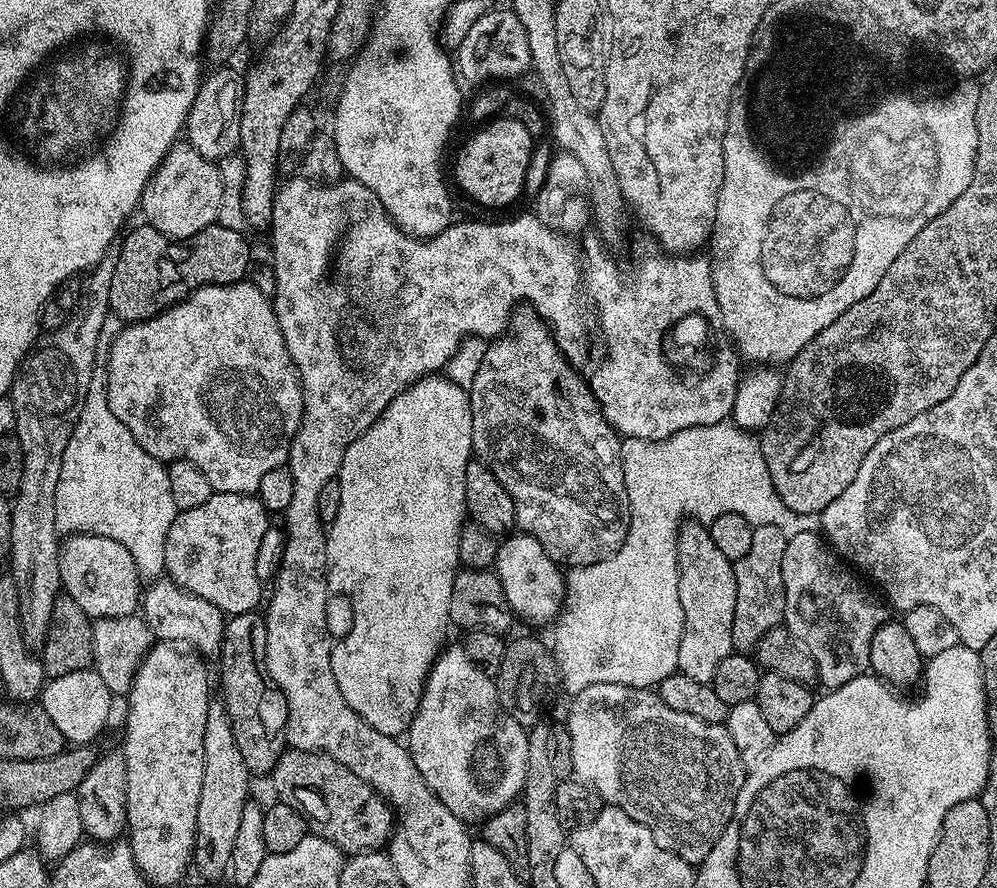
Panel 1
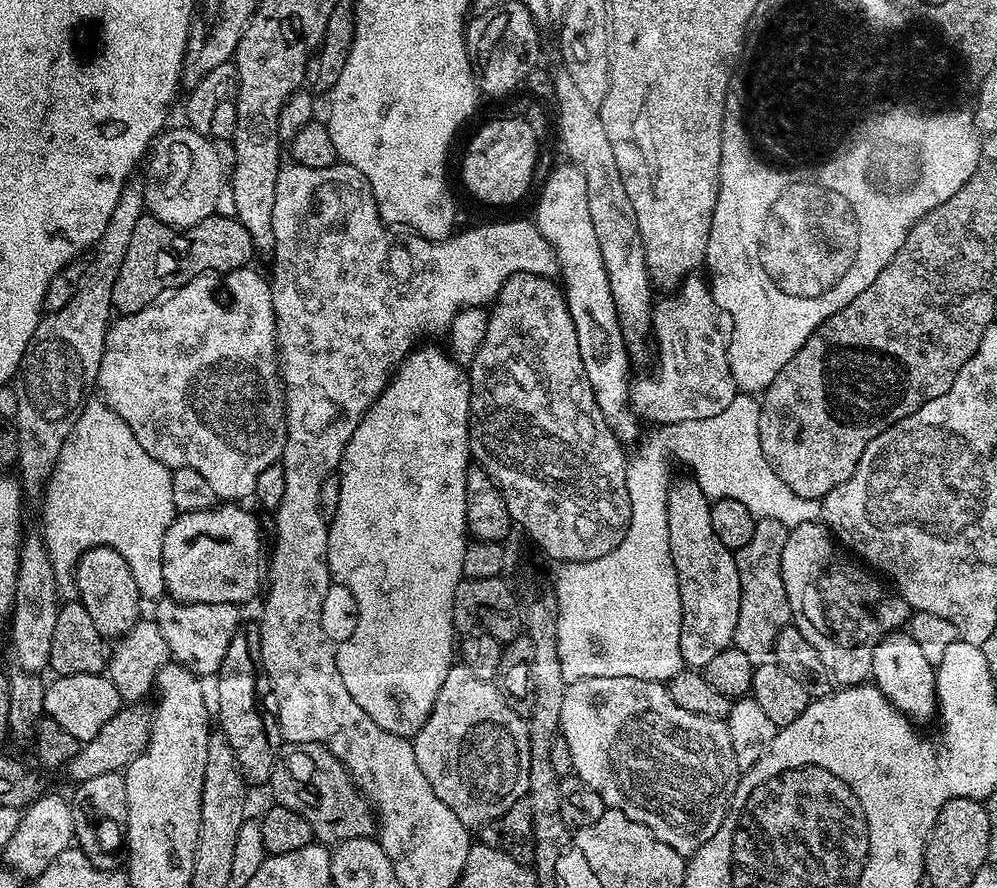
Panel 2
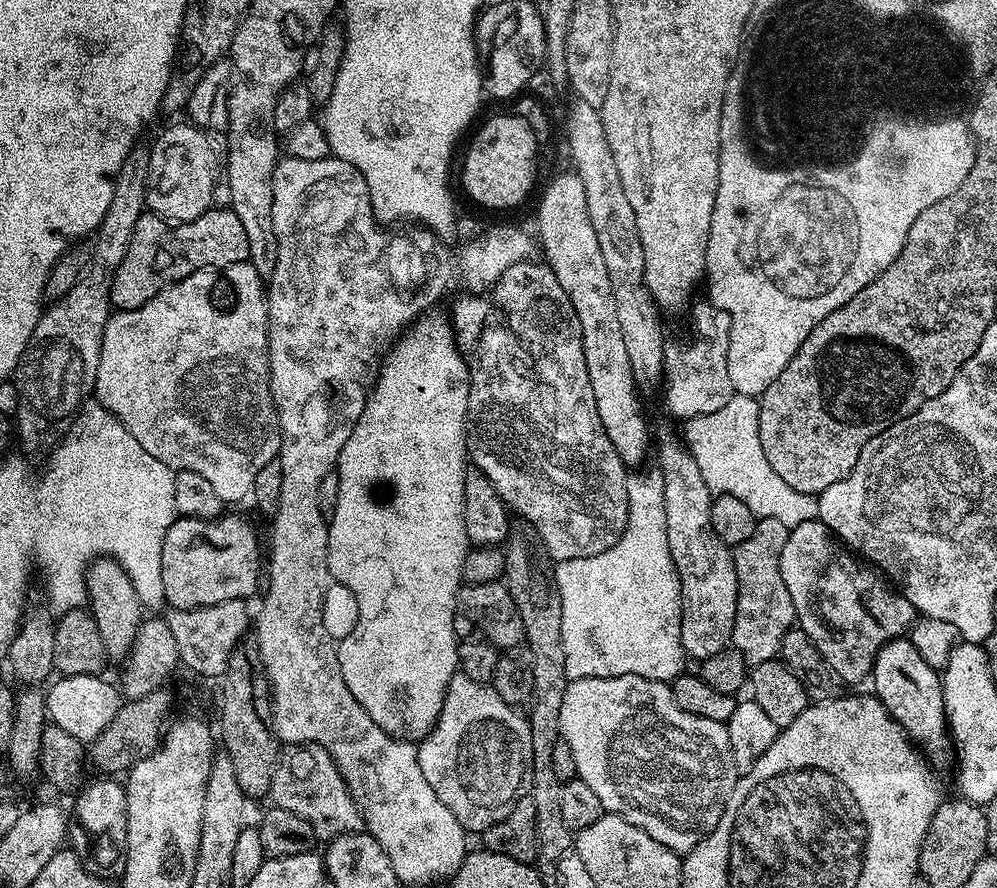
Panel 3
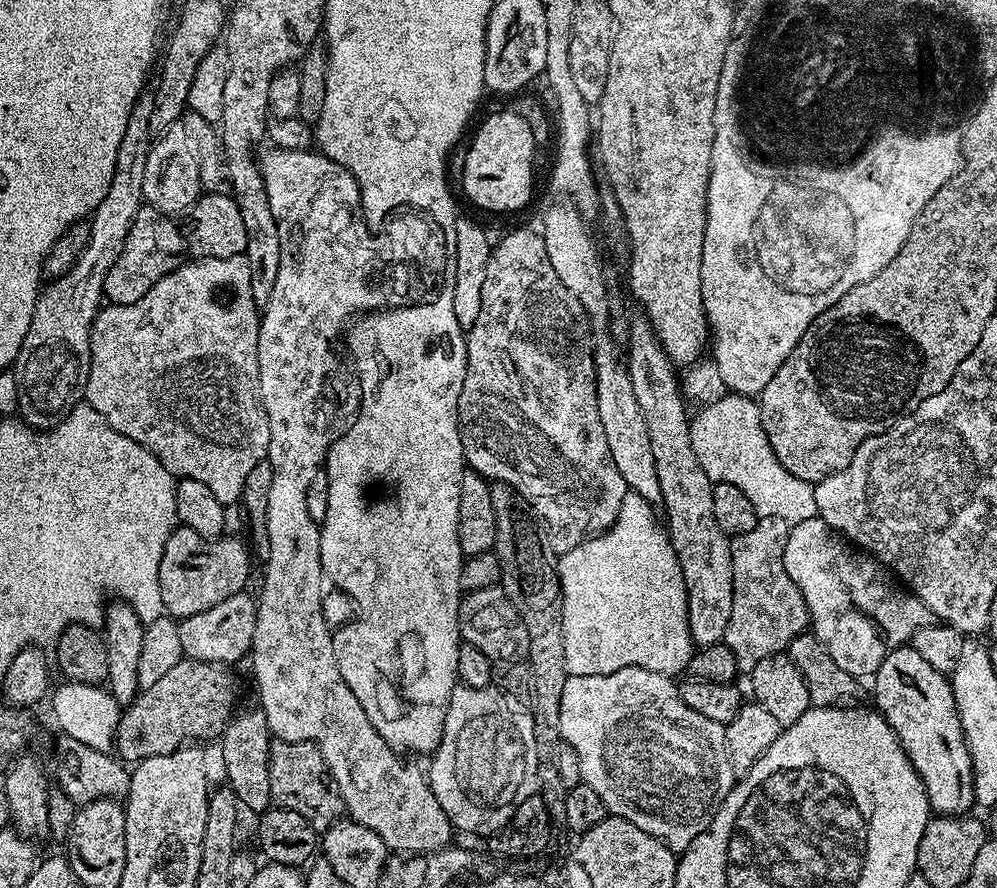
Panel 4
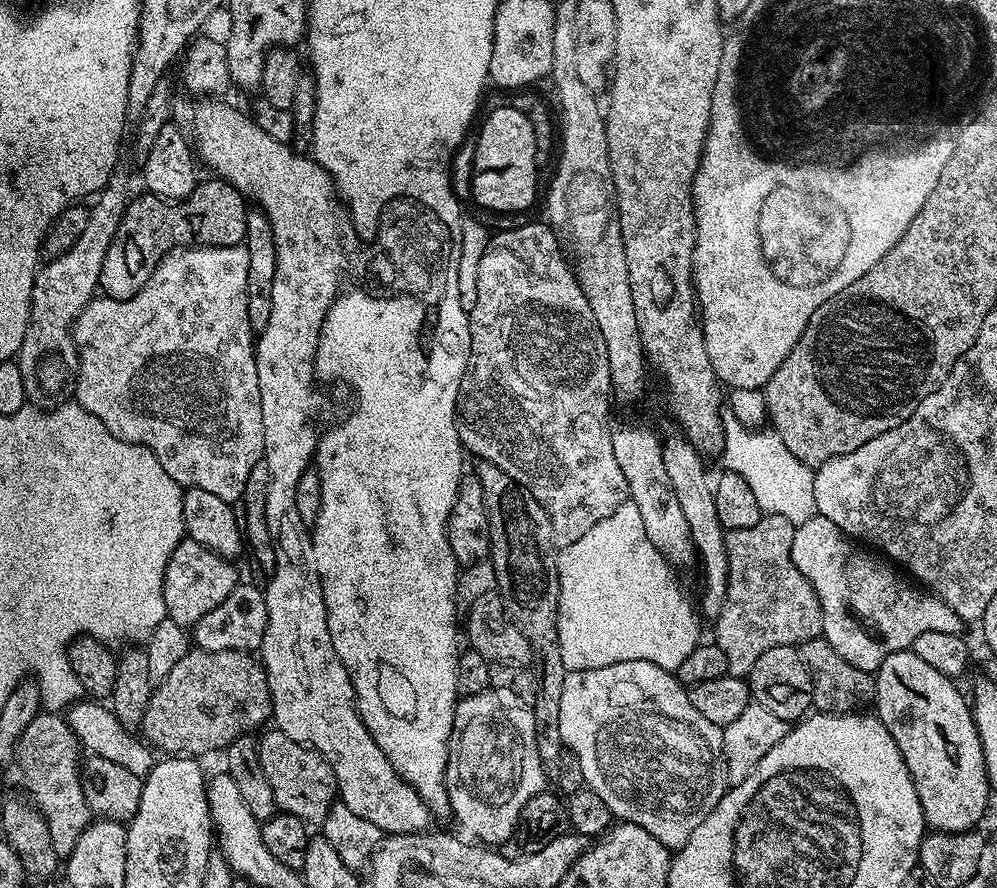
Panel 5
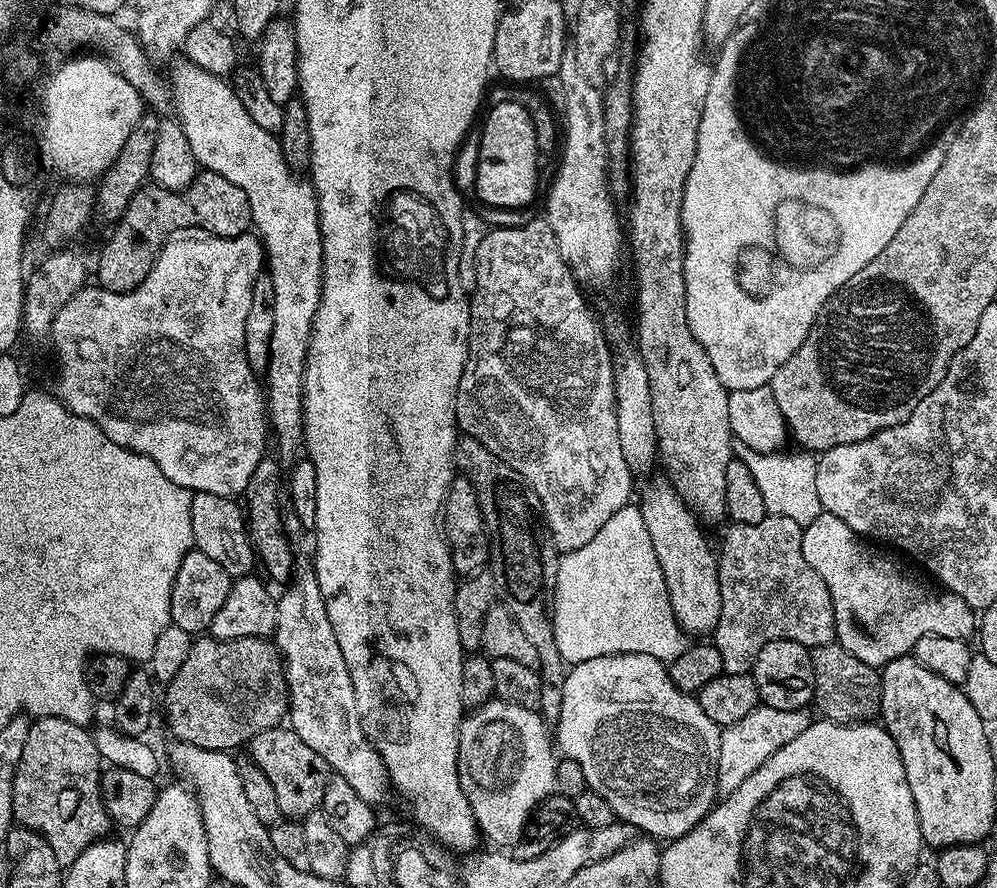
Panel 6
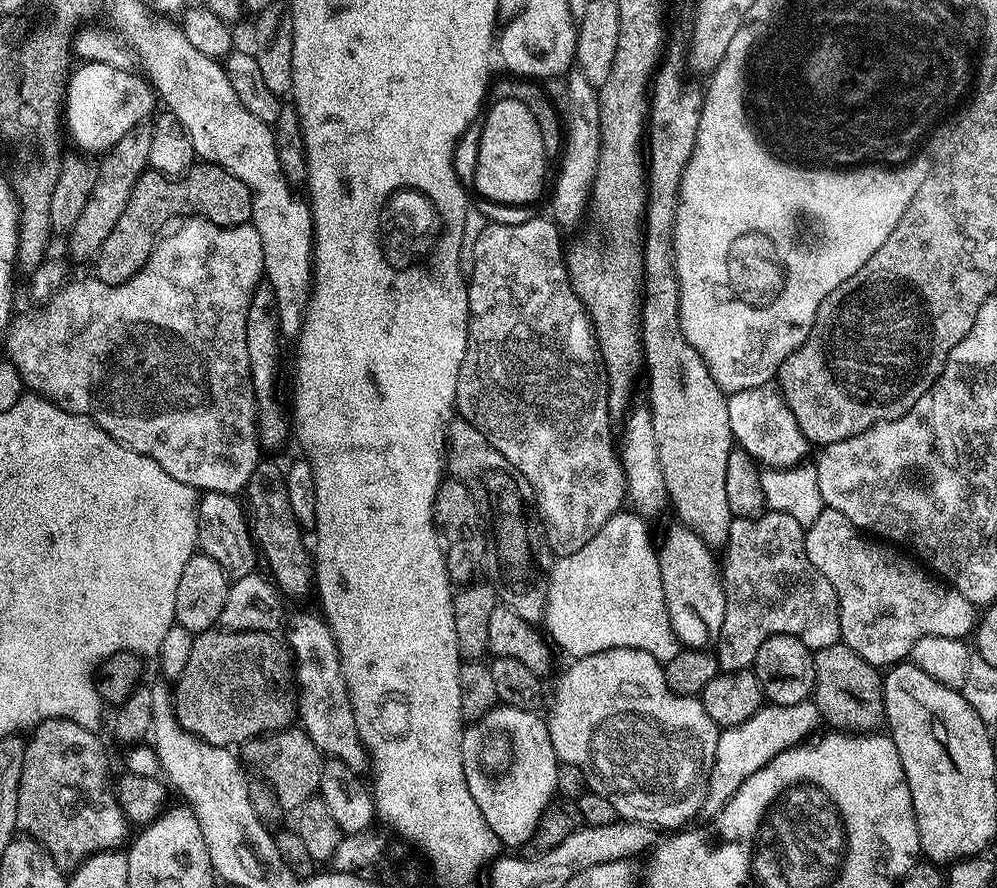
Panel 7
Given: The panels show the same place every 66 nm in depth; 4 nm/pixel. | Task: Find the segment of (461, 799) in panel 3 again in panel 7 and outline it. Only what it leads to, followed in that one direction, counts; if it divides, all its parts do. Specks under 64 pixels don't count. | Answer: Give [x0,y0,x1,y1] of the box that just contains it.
[462,706,558,849]

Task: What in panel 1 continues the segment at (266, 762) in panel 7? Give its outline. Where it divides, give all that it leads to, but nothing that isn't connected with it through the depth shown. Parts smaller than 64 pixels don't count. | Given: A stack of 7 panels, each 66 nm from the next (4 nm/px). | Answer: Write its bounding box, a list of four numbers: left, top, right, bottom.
[270,750,394,853]

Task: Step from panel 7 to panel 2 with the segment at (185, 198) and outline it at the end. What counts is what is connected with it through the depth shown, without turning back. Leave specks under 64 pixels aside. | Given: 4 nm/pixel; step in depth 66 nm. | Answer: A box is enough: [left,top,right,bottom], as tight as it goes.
[112,214,254,313]

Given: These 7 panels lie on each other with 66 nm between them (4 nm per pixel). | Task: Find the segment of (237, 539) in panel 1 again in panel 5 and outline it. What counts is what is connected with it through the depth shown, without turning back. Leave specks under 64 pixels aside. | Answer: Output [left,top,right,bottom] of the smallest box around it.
[164,539,238,629]

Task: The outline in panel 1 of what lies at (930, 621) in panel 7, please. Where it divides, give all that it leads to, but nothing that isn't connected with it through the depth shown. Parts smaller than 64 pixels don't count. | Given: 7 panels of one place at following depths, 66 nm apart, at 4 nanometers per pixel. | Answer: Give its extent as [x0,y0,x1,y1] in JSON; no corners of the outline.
[782,530,890,690]

